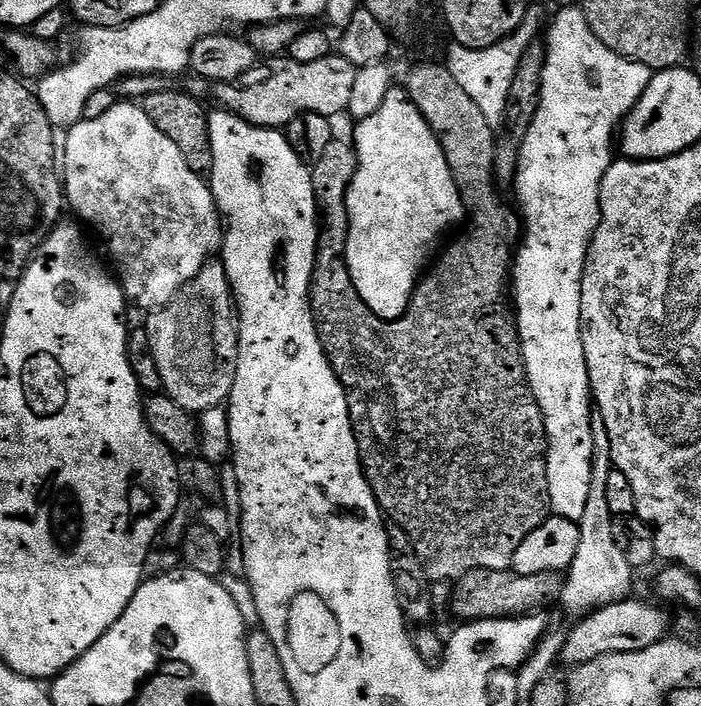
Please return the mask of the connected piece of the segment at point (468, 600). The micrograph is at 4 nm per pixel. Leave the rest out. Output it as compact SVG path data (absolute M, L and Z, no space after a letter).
M470 570L455 581L452 592L452 612L464 622L473 620L510 620L513 616L531 616L547 604L555 605L563 590L565 577L558 572L539 572L520 576L517 572L498 570Z

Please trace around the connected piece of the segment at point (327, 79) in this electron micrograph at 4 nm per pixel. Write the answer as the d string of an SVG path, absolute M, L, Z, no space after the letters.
M333 54L318 62L294 62L290 58L276 58L271 61L272 69L261 80L239 88L239 83L216 84L216 100L225 112L233 112L248 124L259 128L283 129L294 118L309 112L329 118L347 113L350 93L354 91L354 78L358 69L346 58Z

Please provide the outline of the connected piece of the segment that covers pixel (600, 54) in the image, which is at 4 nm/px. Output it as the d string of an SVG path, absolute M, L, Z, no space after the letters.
M583 7L564 8L552 20L548 28L548 40L546 39L546 51L544 54L544 69L542 70L542 84L540 86L540 105L534 114L534 122L524 139L524 145L520 151L520 171L518 173L518 189L520 188L520 208L522 213L522 243L514 256L514 267L510 273L510 284L514 289L514 315L516 317L516 329L520 331L520 352L524 355L524 366L528 375L528 384L532 387L532 396L542 410L544 425L548 436L548 503L555 515L567 520L580 521L585 511L586 502L590 493L591 462L594 440L592 438L591 422L594 415L592 400L592 387L588 384L588 367L586 366L586 350L582 346L580 337L580 311L582 310L582 278L584 267L588 257L588 247L592 245L592 236L600 224L600 187L604 172L614 162L614 137L618 129L623 125L625 116L642 98L646 86L652 81L654 72L644 64L628 60L619 56L614 50L610 50L590 30L590 26L584 17Z

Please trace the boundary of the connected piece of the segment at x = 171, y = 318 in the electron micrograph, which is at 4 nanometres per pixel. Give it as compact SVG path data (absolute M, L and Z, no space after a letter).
M210 262L171 302L157 308L146 325L150 350L158 364L163 395L169 396L182 410L193 414L208 412L227 401L236 377L238 313L232 287L223 263Z

